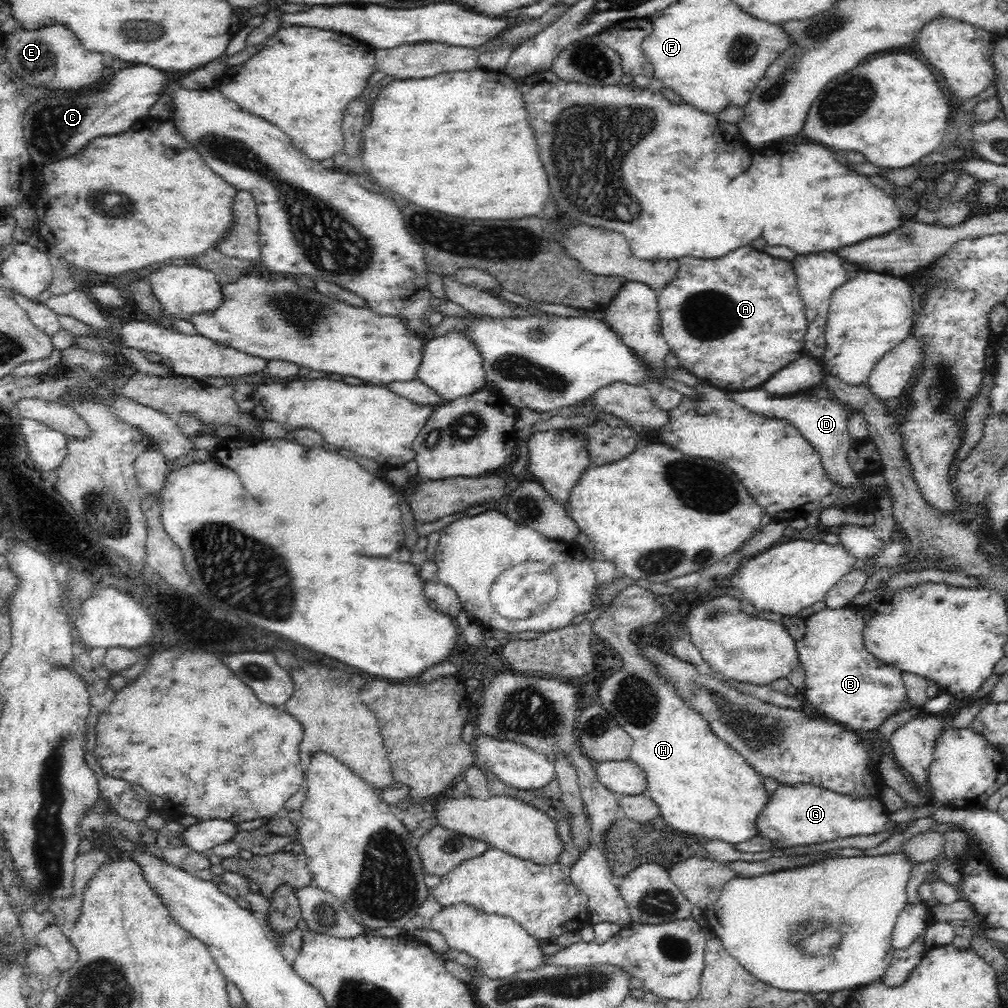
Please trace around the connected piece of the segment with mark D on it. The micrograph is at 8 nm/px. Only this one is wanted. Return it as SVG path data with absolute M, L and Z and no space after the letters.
M763 387L746 391L726 392L726 396L750 412L763 414L768 418L778 418L791 422L798 432L818 451L826 475L842 489L858 486L860 477L849 465L852 440L847 429L848 414L845 406L831 398L819 398L815 392L801 392L786 397L772 397Z

